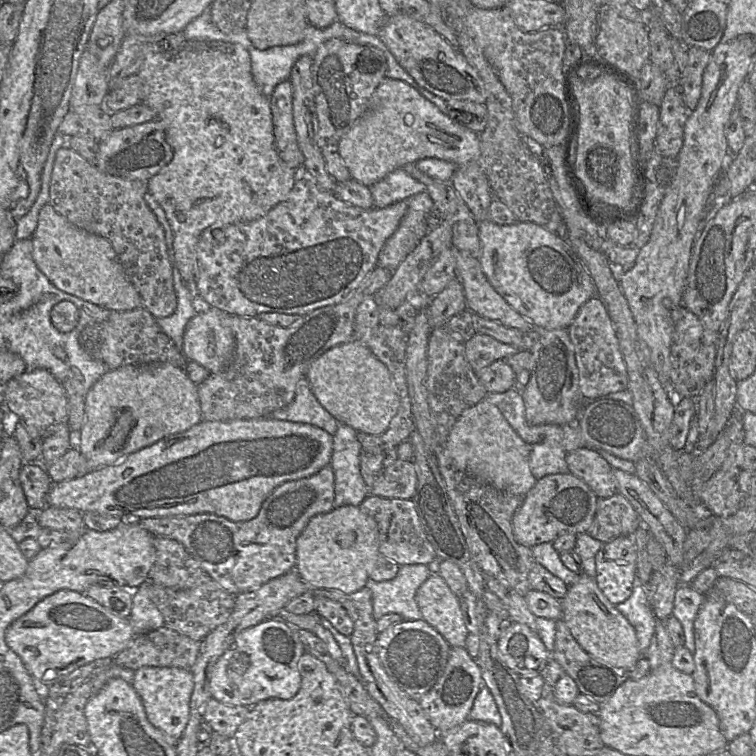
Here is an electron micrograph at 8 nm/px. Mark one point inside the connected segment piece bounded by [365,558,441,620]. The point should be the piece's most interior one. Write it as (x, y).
(397, 595)

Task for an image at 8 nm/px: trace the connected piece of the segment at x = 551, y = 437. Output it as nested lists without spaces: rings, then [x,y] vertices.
[[[562,428],[544,429],[541,441],[531,445],[529,459],[530,470],[537,480],[546,475],[569,472],[567,451],[562,444]]]

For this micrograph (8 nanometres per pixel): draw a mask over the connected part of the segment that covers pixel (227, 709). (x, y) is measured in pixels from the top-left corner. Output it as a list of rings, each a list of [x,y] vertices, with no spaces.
[[[212,698],[206,705],[203,721],[208,723],[214,732],[233,740],[249,710],[250,707],[226,705]]]

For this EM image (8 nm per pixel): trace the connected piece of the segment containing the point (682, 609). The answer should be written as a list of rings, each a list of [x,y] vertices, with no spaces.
[[[680,584],[675,594],[672,615],[682,624],[685,633],[684,646],[692,654],[696,650],[694,622],[704,599],[705,594],[698,593],[691,585]]]

